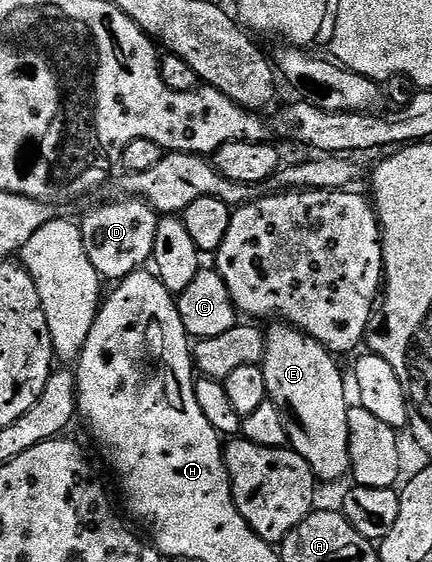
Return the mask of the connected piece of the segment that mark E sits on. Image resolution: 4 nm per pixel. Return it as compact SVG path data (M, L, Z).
M285 322L271 324L274 325L265 329L266 345L260 367L267 397L286 418L289 447L308 462L319 481L345 477L350 471L348 414L352 407L351 401L346 401L347 377L342 377L332 353L308 333Z

